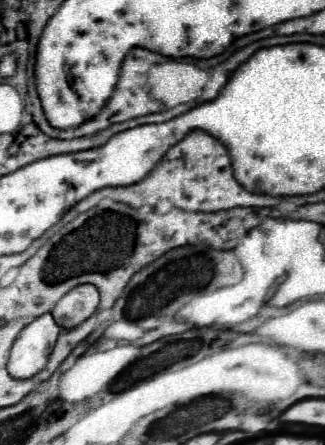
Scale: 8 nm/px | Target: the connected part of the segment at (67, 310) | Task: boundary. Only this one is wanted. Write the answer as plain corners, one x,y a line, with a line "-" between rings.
82,284
78,288
72,288
66,296
58,300
52,310
52,318
60,328
76,328
96,312
98,302
98,290
92,284

